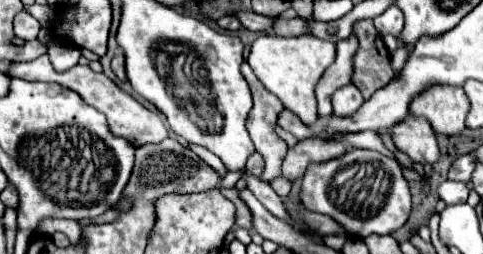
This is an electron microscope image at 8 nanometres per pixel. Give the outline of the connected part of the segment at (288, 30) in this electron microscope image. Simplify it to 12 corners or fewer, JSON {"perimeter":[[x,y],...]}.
{"perimeter":[[275,19],[271,31],[281,37],[307,33],[307,21]]}

